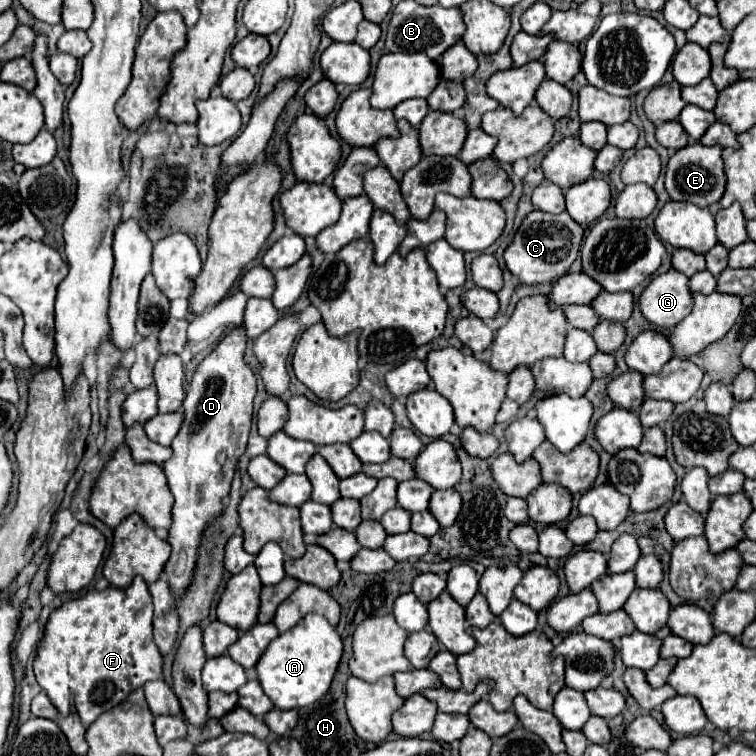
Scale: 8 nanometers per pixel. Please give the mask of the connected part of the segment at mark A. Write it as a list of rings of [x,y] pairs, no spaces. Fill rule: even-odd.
[[[308,614],[294,628],[270,642],[256,664],[256,672],[266,696],[274,702],[274,706],[280,710],[298,710],[314,704],[328,692],[340,658],[342,640],[334,626],[330,626],[330,622],[326,622],[326,618],[320,614]]]

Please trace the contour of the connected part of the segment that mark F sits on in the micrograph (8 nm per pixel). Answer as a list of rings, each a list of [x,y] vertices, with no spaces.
[[[134,578],[128,588],[108,586],[102,592],[90,590],[82,598],[68,600],[54,610],[38,644],[34,676],[60,716],[70,714],[74,700],[84,726],[90,726],[102,712],[118,706],[132,690],[150,680],[160,680],[162,656],[152,640],[148,584],[142,578]]]

